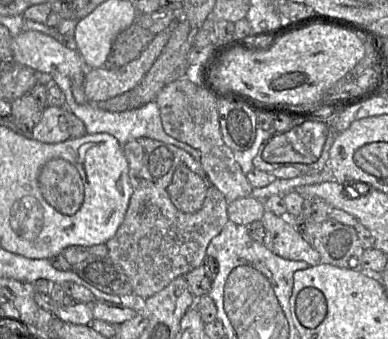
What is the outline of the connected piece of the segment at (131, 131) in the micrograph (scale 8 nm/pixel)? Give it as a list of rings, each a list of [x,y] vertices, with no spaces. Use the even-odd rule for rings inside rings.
[[[51,74],[54,84],[56,84],[65,95],[65,105],[68,109],[79,118],[85,125],[87,134],[106,133],[117,139],[121,145],[136,140],[138,138],[150,138],[172,144],[188,152],[197,161],[200,160],[200,152],[190,145],[181,142],[168,135],[162,126],[160,118],[160,110],[155,101],[150,101],[140,107],[130,108],[123,112],[110,112],[101,109],[96,103],[87,102],[86,104],[78,104],[72,94],[71,79],[62,74]]]

